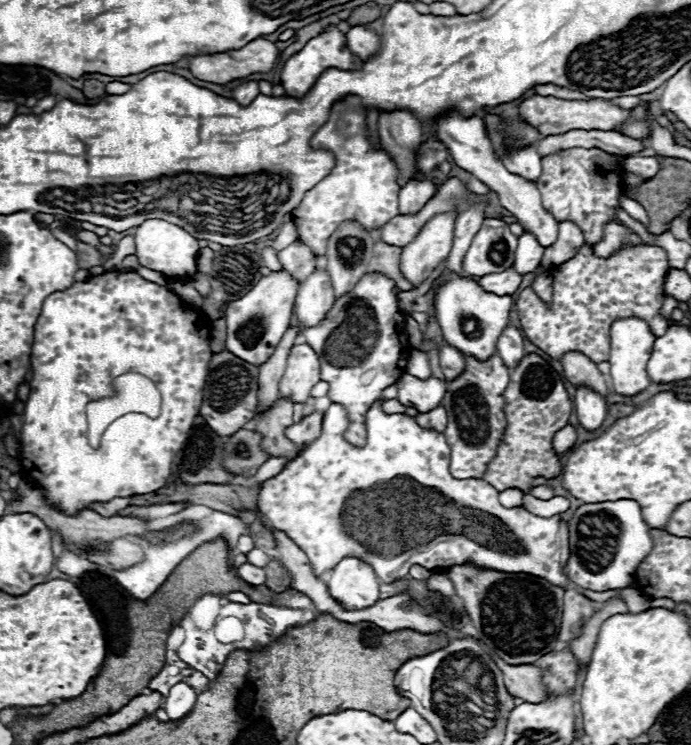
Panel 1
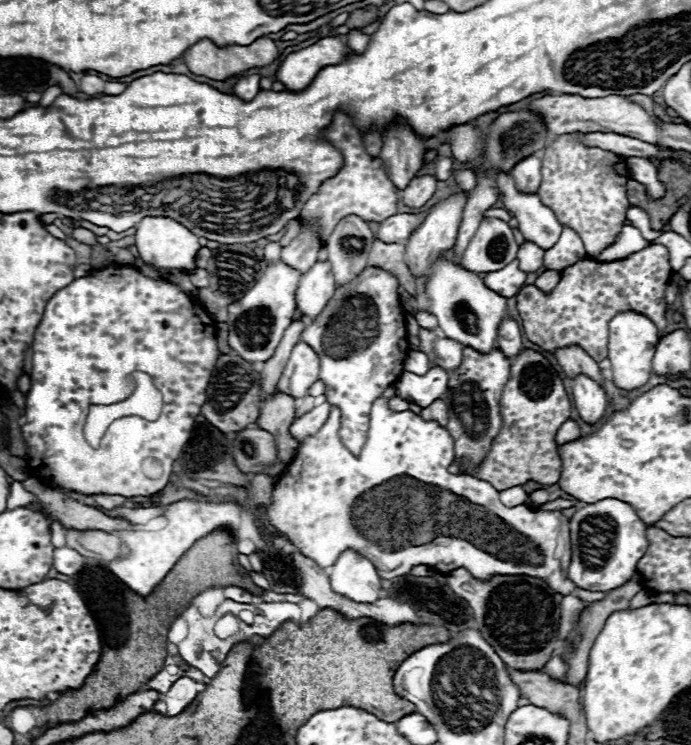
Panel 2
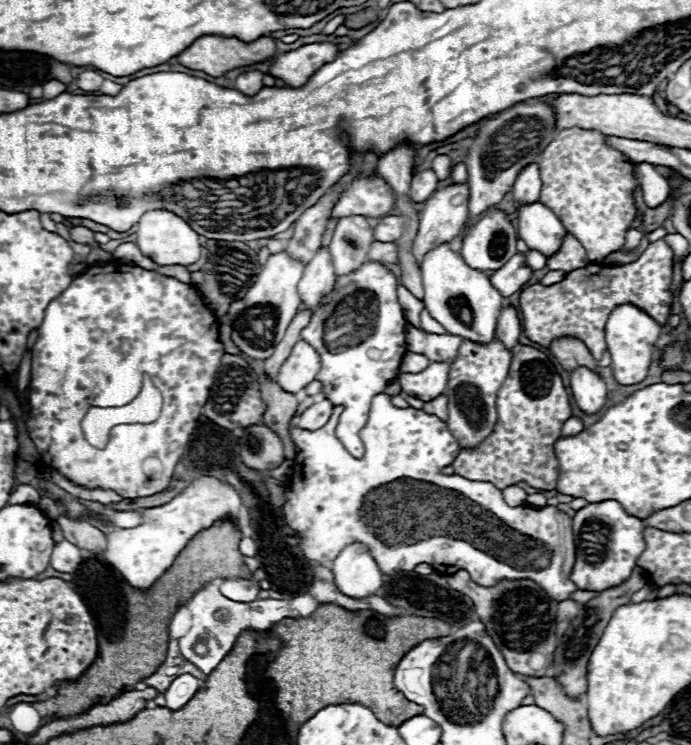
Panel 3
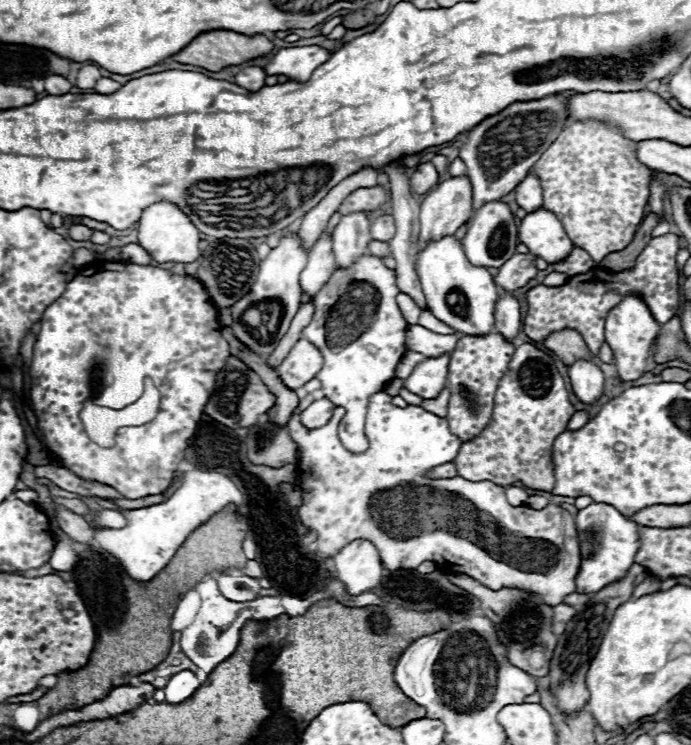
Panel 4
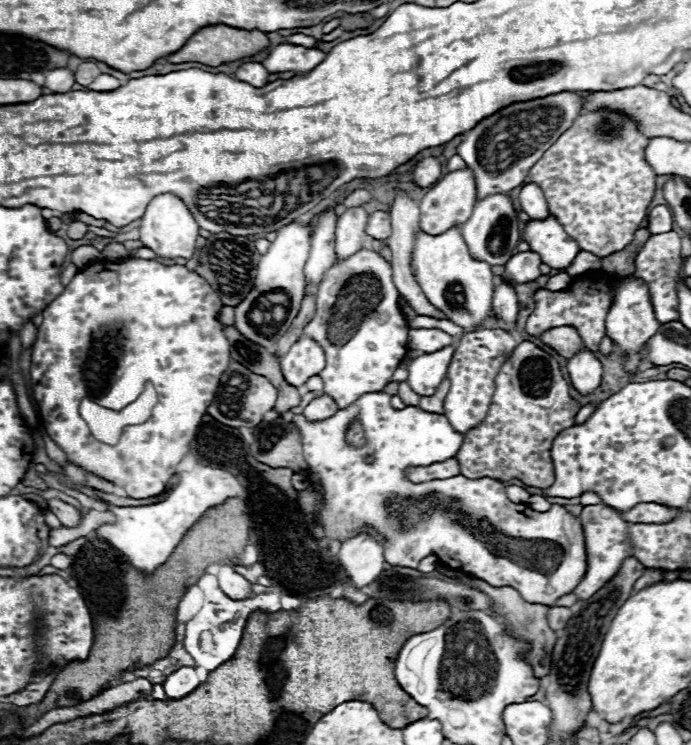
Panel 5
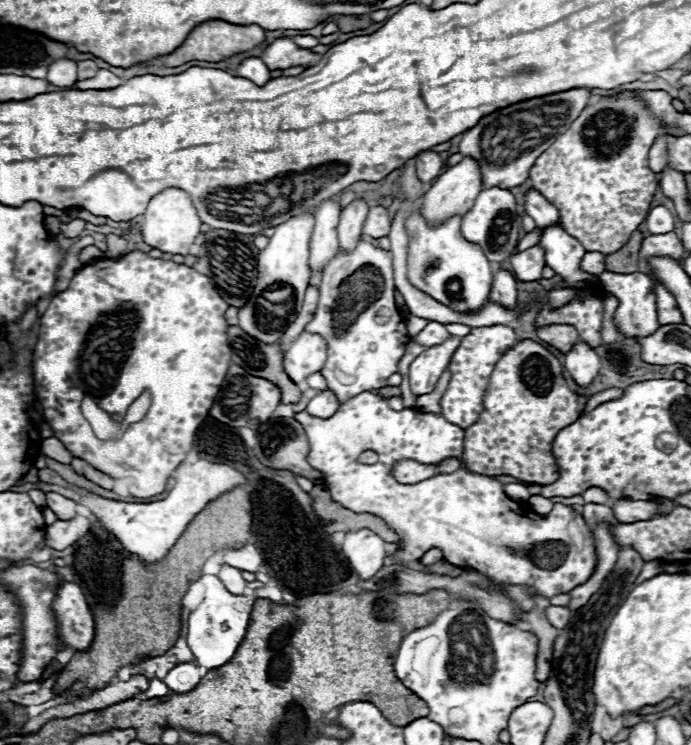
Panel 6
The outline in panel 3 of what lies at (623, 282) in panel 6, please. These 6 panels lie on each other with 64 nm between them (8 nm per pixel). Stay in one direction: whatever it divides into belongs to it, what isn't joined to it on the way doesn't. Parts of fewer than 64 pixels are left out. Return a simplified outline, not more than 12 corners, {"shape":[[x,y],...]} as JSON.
{"shape":[[634,304],[612,310],[606,344],[622,386],[646,378],[662,326]]}

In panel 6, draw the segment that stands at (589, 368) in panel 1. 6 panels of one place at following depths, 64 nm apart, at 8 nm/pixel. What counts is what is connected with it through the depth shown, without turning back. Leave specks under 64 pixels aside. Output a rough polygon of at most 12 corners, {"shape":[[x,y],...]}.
{"shape":[[548,324],[538,336],[566,352],[580,340],[570,324]]}

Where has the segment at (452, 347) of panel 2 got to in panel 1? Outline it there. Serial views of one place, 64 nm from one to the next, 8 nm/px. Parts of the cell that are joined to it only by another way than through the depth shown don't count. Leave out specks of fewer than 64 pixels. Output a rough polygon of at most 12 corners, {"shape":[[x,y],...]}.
{"shape":[[444,342],[440,368],[446,380],[464,370],[464,354]]}

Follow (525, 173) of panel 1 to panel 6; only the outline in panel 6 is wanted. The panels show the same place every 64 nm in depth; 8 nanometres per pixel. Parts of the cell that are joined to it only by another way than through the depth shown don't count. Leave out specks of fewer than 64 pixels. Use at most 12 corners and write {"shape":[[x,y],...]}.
{"shape":[[538,190],[526,194],[526,214],[538,228],[562,226],[558,208]]}

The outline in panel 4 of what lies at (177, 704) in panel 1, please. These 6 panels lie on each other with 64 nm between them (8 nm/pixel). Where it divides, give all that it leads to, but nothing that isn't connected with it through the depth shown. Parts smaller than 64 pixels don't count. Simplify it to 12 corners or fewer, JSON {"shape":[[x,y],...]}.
{"shape":[[190,670],[174,674],[164,686],[166,702],[184,702],[200,680]]}

